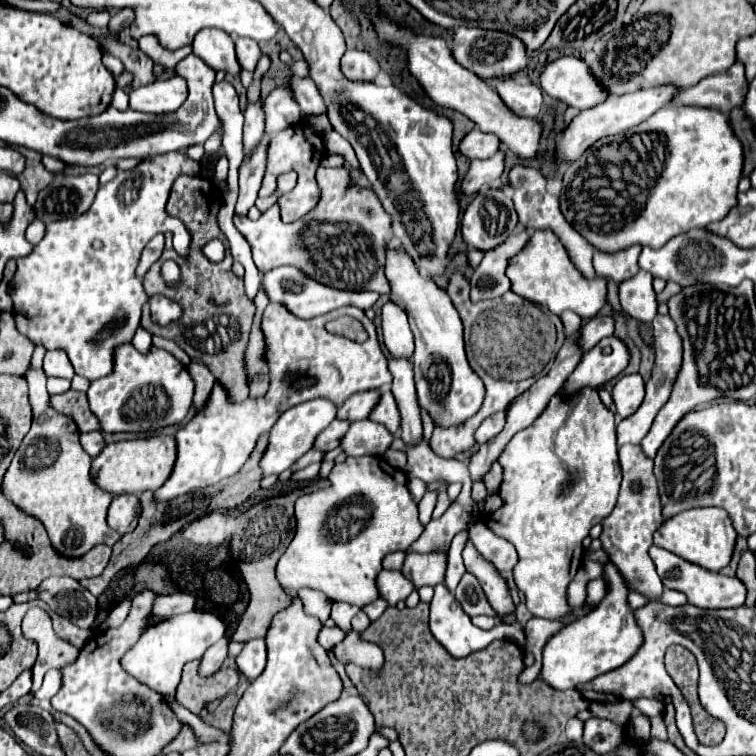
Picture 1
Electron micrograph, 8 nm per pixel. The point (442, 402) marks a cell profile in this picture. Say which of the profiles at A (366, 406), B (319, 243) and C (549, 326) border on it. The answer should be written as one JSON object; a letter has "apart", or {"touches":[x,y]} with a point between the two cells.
{"A":"apart","B":{"touches":[384,271]},"C":{"touches":[468,363]}}

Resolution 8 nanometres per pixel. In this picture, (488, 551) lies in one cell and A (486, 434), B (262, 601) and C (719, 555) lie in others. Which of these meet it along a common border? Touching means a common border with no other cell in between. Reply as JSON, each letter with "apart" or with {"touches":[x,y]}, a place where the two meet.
{"A":"apart","B":"apart","C":"apart"}

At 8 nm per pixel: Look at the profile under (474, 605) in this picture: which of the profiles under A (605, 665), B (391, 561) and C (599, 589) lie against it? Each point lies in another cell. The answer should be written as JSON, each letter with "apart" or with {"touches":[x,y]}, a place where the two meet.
{"A":"apart","B":"apart","C":"apart"}

